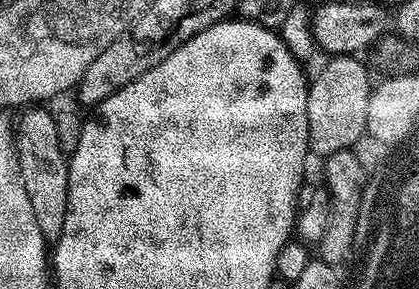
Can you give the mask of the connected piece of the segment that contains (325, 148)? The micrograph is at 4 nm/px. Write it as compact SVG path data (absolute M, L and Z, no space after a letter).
M336 55L320 69L320 74L311 78L306 99L306 119L308 120L308 144L313 154L321 153L321 158L327 159L331 153L343 149L352 149L368 131L366 111L370 107L370 95L374 88L374 81L368 78L368 69L360 62L356 55Z

